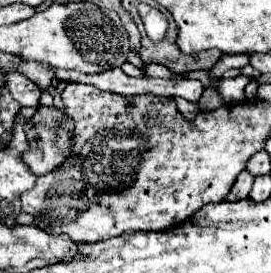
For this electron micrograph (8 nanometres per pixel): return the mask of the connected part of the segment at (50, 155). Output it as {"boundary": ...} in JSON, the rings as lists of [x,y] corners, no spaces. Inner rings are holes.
{"boundary":[[[40,106],[36,114],[24,124],[24,132],[30,142],[30,150],[24,152],[22,160],[32,174],[44,176],[58,168],[70,154],[70,130],[72,120],[58,112],[54,106]]]}

